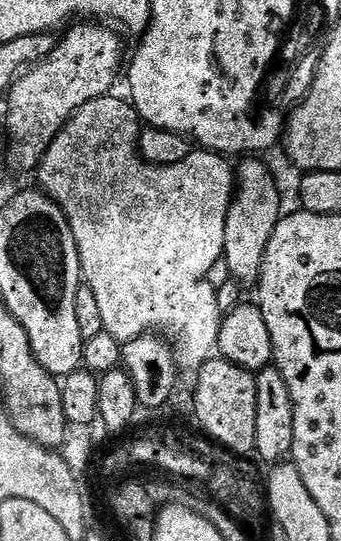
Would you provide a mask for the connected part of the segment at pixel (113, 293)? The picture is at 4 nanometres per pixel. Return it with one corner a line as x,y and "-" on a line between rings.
113,97
96,98
87,104
83,104
83,108
77,110
72,120
58,132
54,137
54,142
47,148
40,160
40,166
35,171
35,177
41,181
42,187
40,186
40,189
43,191
44,197
61,211
61,217
65,219
65,225
69,234
73,237
73,243
77,245
83,284
95,296
96,303
99,306
99,315
102,317
104,333
110,334
112,338
124,344
156,332
171,347
180,369
196,372
205,362
214,357
217,349
217,336
223,314
216,307
217,291
214,283
208,282
208,278
209,273
216,266
219,266
223,258
221,241
225,235
225,220
229,205
233,202
235,193
235,170
232,165
229,167
225,163
228,161
222,155
202,149
190,152
182,162
170,166
151,166
142,162
136,147
139,133
137,111
124,97
122,97
123,99

